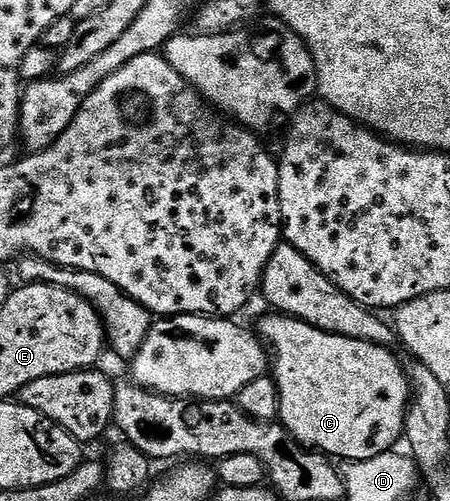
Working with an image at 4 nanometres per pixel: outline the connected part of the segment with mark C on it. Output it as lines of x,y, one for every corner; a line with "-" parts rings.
270,316
274,317
263,319
260,333
272,350
272,376
278,383
280,421
286,430
305,448
316,449
342,463
373,459
393,450
397,441
403,440
406,411
412,400
412,382
393,353
395,350
371,341
325,333
294,317

